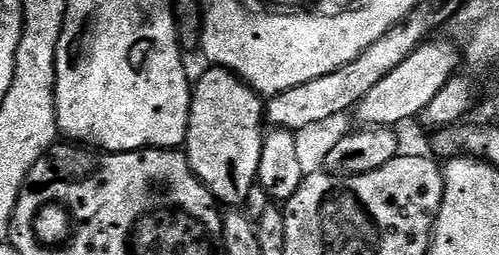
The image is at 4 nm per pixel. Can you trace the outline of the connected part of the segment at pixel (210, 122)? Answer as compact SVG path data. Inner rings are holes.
M207 70L209 71L198 82L196 79L191 90L193 99L189 105L189 127L183 152L188 156L197 179L210 190L222 207L241 208L247 200L247 192L251 192L251 188L258 185L257 173L263 139L263 98L229 70Z

